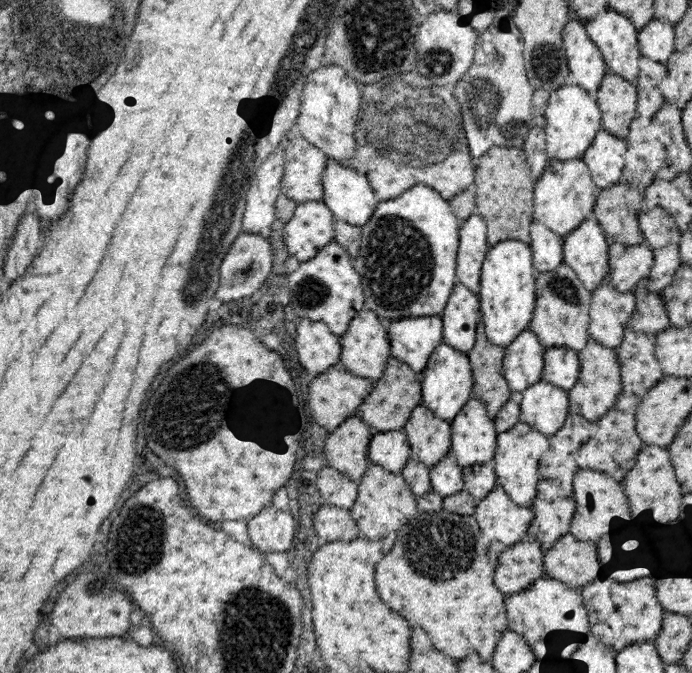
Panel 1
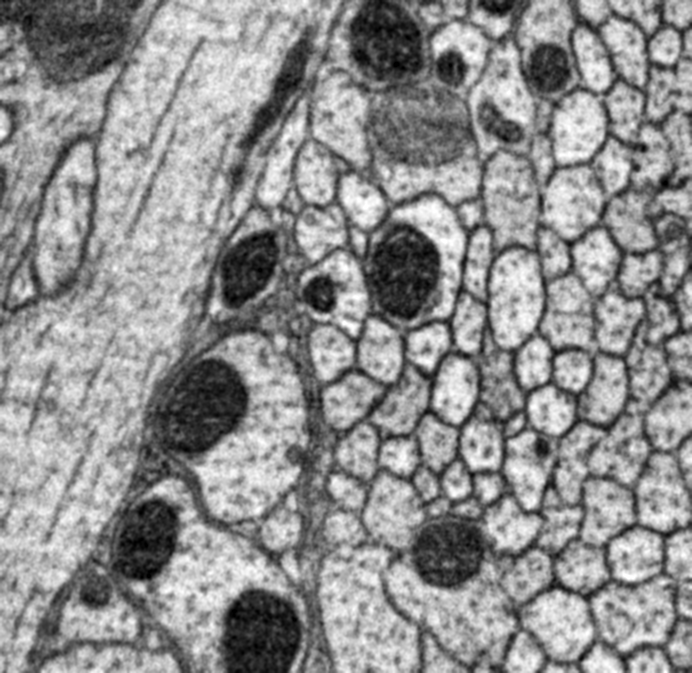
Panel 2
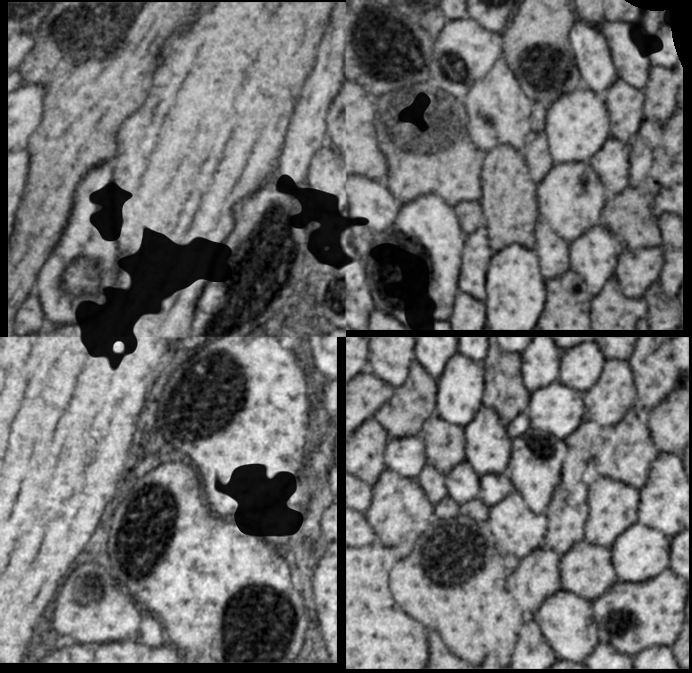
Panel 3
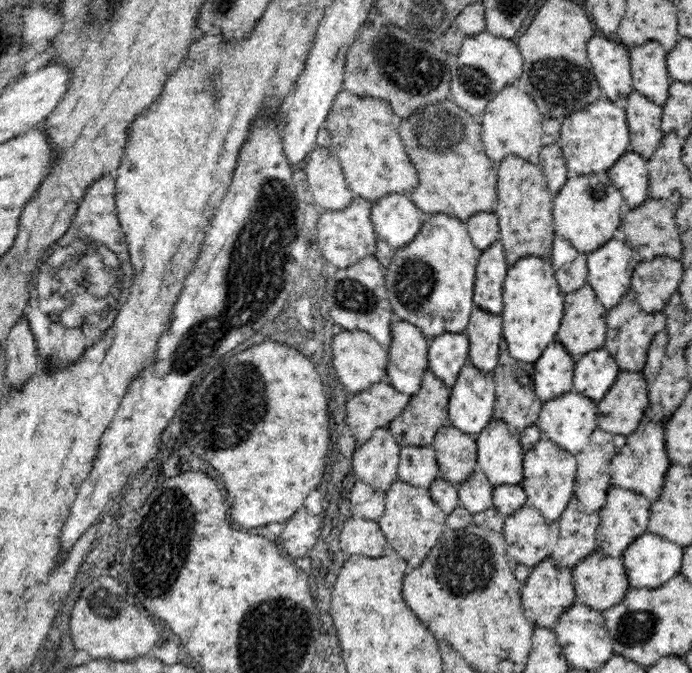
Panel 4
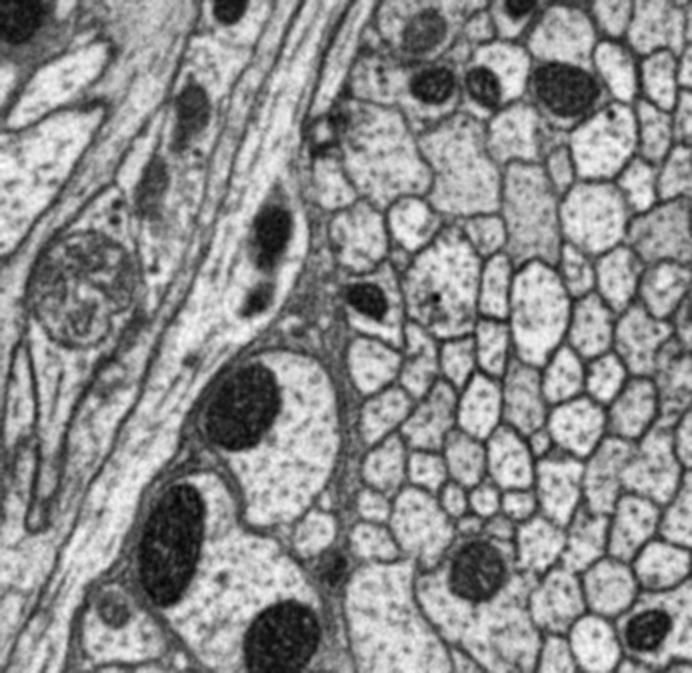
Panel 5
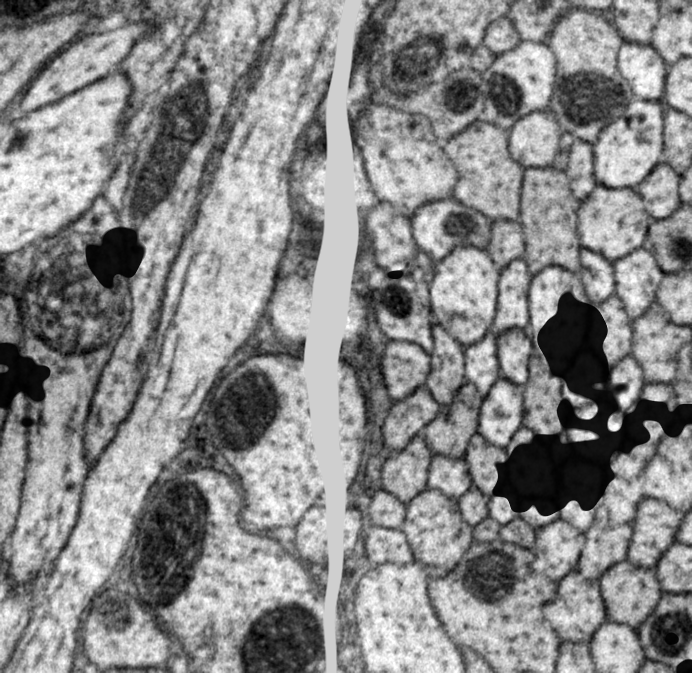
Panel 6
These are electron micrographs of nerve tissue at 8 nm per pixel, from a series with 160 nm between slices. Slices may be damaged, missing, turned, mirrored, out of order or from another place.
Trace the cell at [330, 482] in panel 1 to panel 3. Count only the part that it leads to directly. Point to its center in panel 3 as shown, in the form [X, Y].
[354, 494]

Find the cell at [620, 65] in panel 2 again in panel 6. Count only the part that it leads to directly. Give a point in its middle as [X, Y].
[684, 92]

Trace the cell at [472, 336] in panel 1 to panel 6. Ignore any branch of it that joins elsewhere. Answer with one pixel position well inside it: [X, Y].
[516, 349]

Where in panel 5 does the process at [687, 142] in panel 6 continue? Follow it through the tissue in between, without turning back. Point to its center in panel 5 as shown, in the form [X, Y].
[657, 135]

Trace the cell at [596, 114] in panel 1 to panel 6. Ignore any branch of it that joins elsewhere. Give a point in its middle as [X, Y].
[631, 149]

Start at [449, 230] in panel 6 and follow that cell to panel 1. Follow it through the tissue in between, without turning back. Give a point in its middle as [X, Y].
[347, 194]

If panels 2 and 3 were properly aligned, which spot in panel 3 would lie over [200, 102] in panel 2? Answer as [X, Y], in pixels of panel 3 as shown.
[207, 104]

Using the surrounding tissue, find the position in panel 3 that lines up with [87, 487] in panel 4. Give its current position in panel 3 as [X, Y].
[77, 477]

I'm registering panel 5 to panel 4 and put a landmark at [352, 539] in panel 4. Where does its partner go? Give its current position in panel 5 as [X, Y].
[352, 539]

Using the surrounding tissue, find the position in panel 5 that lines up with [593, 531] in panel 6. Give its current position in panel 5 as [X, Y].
[583, 531]

